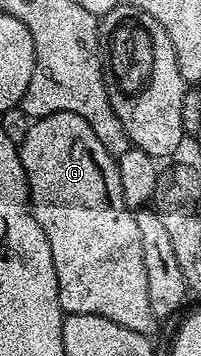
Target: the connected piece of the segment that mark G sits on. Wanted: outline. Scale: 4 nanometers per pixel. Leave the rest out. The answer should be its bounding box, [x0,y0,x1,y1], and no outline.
[18,113,158,337]

